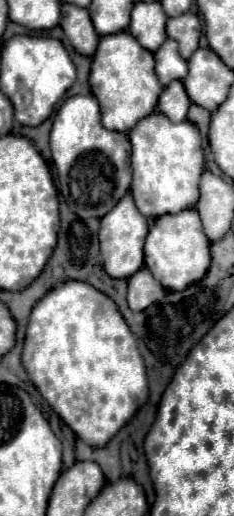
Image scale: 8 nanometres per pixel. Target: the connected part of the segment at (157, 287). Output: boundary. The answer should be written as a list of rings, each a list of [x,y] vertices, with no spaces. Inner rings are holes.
[[[141,267],[133,277],[129,277],[129,293],[127,303],[133,311],[143,311],[149,305],[161,301],[165,297],[163,285],[149,273],[149,269]]]

